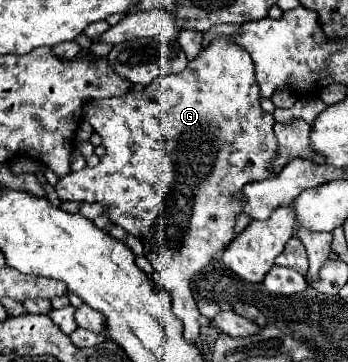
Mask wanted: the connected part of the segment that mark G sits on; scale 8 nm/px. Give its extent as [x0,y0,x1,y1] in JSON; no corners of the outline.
[55,34,277,342]

